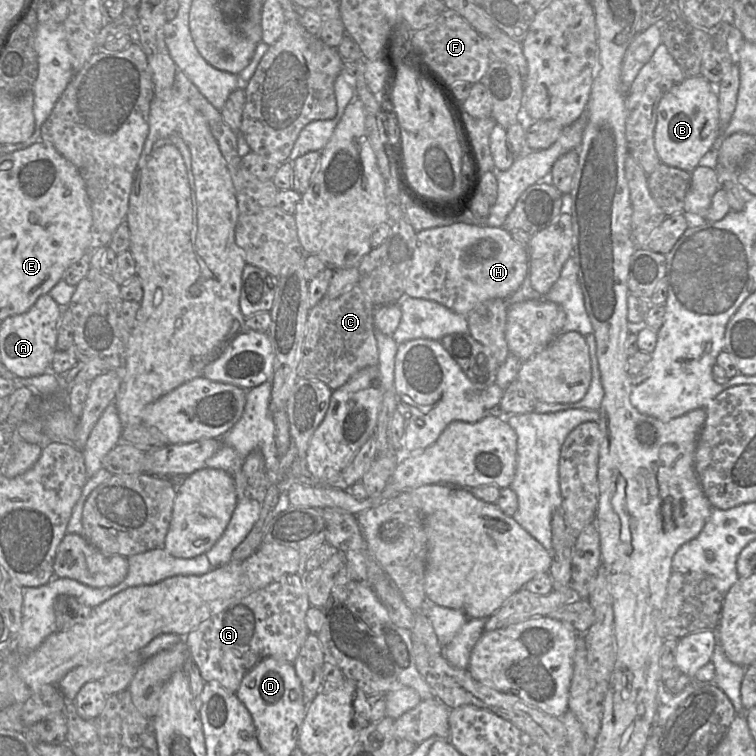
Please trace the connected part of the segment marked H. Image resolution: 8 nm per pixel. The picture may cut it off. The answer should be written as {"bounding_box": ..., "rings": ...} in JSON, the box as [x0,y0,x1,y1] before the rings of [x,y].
{"bounding_box":[404,222,529,315],"rings":[[[458,222],[417,232],[412,260],[404,280],[406,295],[436,301],[460,315],[468,315],[478,304],[493,298],[507,299],[528,275],[529,256],[524,246],[502,227]]]}

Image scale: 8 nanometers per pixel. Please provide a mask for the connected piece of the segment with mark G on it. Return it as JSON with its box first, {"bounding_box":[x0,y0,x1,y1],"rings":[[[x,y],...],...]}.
{"bounding_box":[184,574,311,693],"rings":[[[301,574],[286,575],[280,578],[278,581],[275,581],[262,589],[259,589],[245,597],[242,597],[236,600],[235,602],[227,606],[224,610],[211,616],[209,619],[202,622],[195,630],[187,634],[184,637],[184,642],[188,648],[190,659],[197,665],[199,672],[206,683],[217,682],[227,691],[235,693],[237,689],[239,688],[242,682],[242,679],[244,678],[246,673],[249,670],[251,670],[258,662],[268,657],[273,657],[273,658],[283,660],[289,663],[295,662],[305,640],[310,634],[310,631],[305,622],[305,616],[306,616],[307,610],[310,607],[311,605],[309,603],[308,595],[307,595],[307,592],[303,583],[303,574],[302,575]]]}

